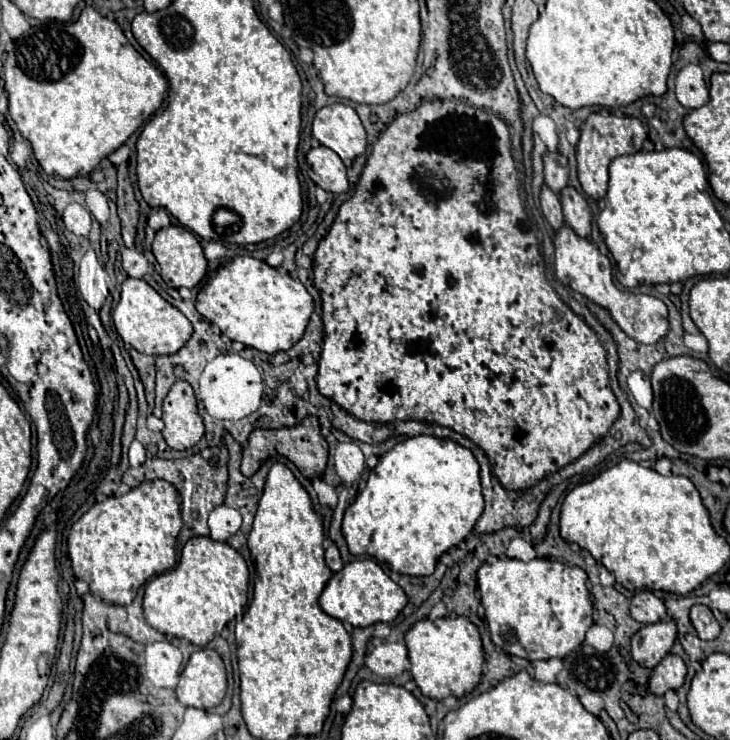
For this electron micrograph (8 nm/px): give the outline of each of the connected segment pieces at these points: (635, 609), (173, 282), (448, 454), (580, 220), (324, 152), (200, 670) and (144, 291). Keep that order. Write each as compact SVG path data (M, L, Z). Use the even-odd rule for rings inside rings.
M639 591L631 599L631 617L639 623L659 623L667 617L667 607L651 591Z
M169 225L157 231L153 255L161 267L165 285L171 289L193 289L207 273L207 259L197 237L181 225Z
M417 435L397 443L387 451L377 467L369 473L365 489L357 493L357 499L343 517L343 537L353 555L369 553L379 563L387 563L393 571L413 577L425 577L435 571L437 559L459 545L477 523L483 511L483 495L479 481L479 463L473 453L451 439L439 439L433 435Z
M567 185L561 189L559 199L561 199L565 223L571 225L571 229L575 229L575 233L579 233L581 237L587 237L591 233L591 211L587 207L585 197L577 193L575 187Z
M323 145L313 147L307 153L309 163L309 177L325 191L331 193L345 193L349 189L345 165L339 155Z
M205 647L191 655L181 673L175 695L185 707L211 709L223 701L225 691L227 677L223 661L215 649Z
M127 277L121 285L121 299L113 311L113 323L125 343L135 347L139 353L155 357L179 351L193 331L189 319L179 309L167 303L149 283L133 277Z

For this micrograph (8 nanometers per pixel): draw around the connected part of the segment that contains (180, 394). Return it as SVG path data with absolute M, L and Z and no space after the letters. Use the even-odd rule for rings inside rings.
M177 381L163 401L163 437L171 449L185 451L203 437L203 419L197 411L193 387L187 381Z

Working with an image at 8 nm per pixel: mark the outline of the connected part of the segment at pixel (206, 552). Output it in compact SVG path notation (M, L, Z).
M191 537L183 547L179 565L147 583L143 613L153 629L205 647L231 619L243 615L248 605L249 581L245 559L229 543Z

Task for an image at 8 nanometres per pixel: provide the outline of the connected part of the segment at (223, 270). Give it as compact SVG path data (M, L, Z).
M235 257L220 266L199 289L197 311L215 323L225 337L263 353L287 351L301 337L313 313L313 297L301 281L289 277L265 261L253 257Z

